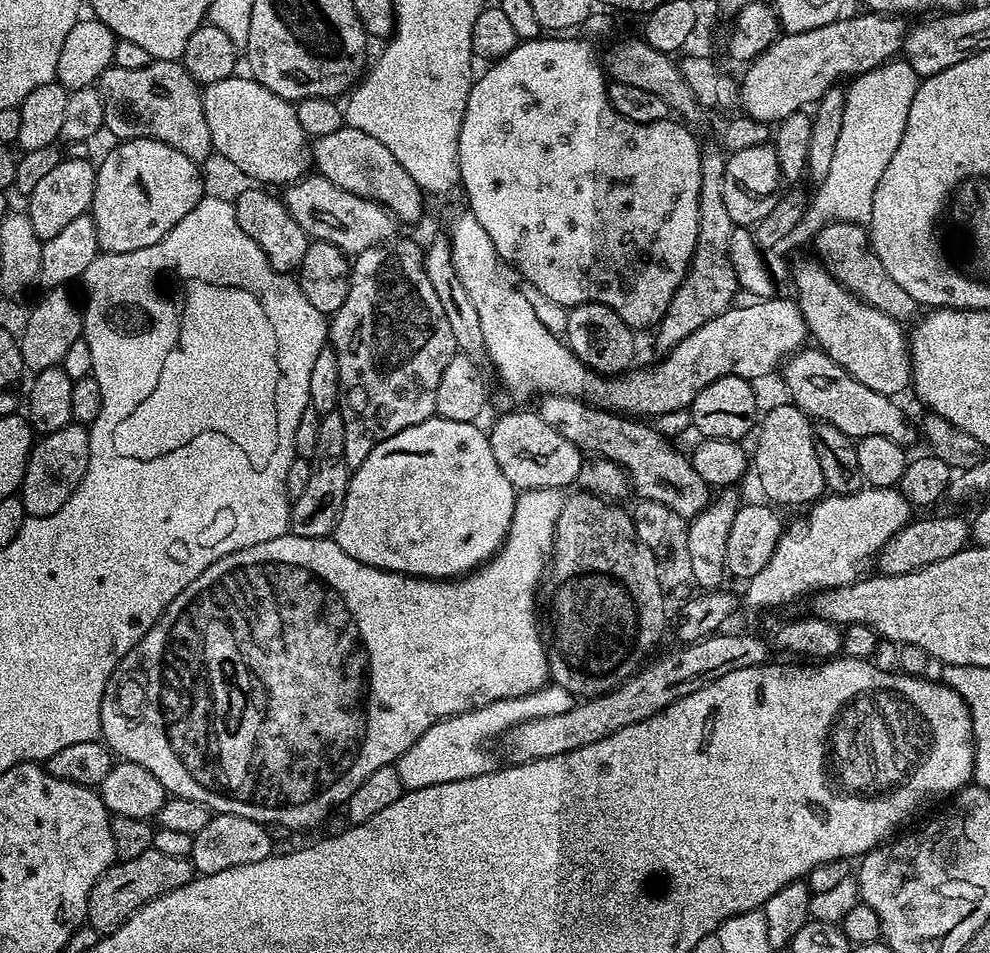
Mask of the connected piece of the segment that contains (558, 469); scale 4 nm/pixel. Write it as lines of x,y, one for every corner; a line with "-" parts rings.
539,411
532,412
508,412
505,416
500,416
493,422
492,428
487,429
488,441
490,442
490,450
494,450
494,459
498,462
498,467
502,469
502,474
506,474
507,480
512,484
512,487
517,490
542,490
543,488
558,488
561,490
567,489
567,484
570,486
576,484
578,478
578,470
582,463
582,453
578,446
574,446
574,442
570,442
566,438
562,438
562,434
558,434
558,430
554,430
554,426
548,425
547,422
542,422

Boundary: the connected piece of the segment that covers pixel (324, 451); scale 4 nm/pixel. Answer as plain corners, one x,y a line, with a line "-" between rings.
339,411
325,412
320,417
318,426
318,442
314,446
314,454
310,461
310,483
302,494
291,501
288,527
291,535
302,538
331,537
336,530
336,523
342,514
342,506
346,502
346,490
350,469
344,461
346,450
346,426
342,422

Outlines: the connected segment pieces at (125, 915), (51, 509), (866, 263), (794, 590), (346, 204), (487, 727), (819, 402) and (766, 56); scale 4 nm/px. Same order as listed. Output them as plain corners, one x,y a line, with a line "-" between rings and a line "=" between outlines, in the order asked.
154,847
146,850
146,854
138,854
138,858
116,860
100,875
90,890
87,927
101,934
118,930
118,926
128,921
139,908
146,906
146,902
186,886
193,879
194,869
189,857
170,858
=
73,422
62,426
62,430
41,435
32,445
32,453
28,455
28,465
24,471
24,480
18,489
25,513
28,516
49,516
62,510
70,494
74,494
74,490
82,482
82,474
86,474
89,462
90,438
85,425
=
833,220
815,233
814,240
817,252
815,255
824,269
842,287
849,288
859,300
865,300
870,306
882,310
882,314
901,322
911,321
917,315
916,300
910,298
910,294
906,294
906,290
902,290
902,286
898,286
898,282
890,278
890,274
886,274
886,266
882,266
878,254
873,250
870,232
865,225
=
865,486
854,494
838,496
835,494
825,495
815,501
807,509
808,517
801,524
789,527
781,536
778,546
774,550
774,558
766,562
766,567
754,574
754,578
747,581
748,604
752,608
780,608
791,600
800,600
811,597
825,588
841,588
847,584
853,584
861,579
865,571
864,563
871,561
902,530
909,520
913,519
914,509
908,500
900,493
899,487
873,488
=
305,174
283,189
282,199
294,222
312,240
330,242
346,254
359,254
397,235
398,221
378,202
350,194
319,174
=
549,683
518,698
506,698
498,702
490,702
484,708
475,708
445,720
439,720
422,738
402,754
394,767
398,770
398,778
402,778
404,789
436,786
438,782
458,782
462,778
472,778
478,774
486,774
497,767
498,761
492,757
488,743
492,739
503,737
508,729
534,718
546,718
550,714
562,714
570,710
574,697
562,686
=
805,346
792,353
782,365
784,384
788,387
791,403
803,410
813,421
838,426
842,434
858,441
871,436
890,438
890,442
898,442
911,446
918,440
918,428
908,421
908,416
896,405
891,396
878,394
878,390
870,390
870,386
862,386
858,378
854,378
834,358
816,346
=
867,10
861,12
861,16
852,16
849,20
838,18
818,30
789,32
777,36
775,42
765,52
761,52
745,67
748,69
745,70
744,77
739,77
738,104
743,115
752,116
755,120
760,120
769,126
775,125
781,120
790,118
790,114
805,111
809,106
815,105
824,97
826,90
837,87
841,83
840,79
843,76
855,78
861,72
869,72
899,57
904,47
904,37
907,36
909,29
909,25
904,24
905,17

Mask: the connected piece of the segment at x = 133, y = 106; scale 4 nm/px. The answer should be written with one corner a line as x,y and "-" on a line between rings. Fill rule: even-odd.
153,60
151,64
142,66
142,70
122,70
115,66
105,69
98,79
98,91
102,98
104,111
104,128
112,131
117,141
125,140
157,140
174,146
174,150
182,150
186,158
204,162
208,155
213,155
210,126
206,126
206,114
202,106
202,88
190,78
183,63
174,60

